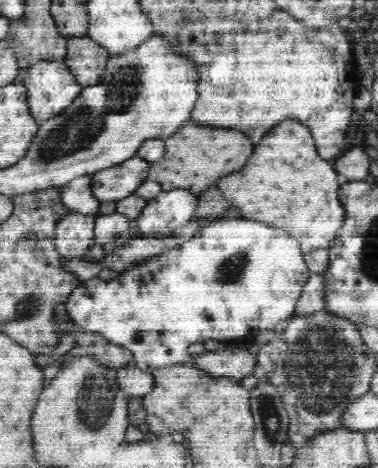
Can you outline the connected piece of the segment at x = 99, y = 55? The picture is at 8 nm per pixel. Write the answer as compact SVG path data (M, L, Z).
M86 34L83 37L68 37L65 64L81 86L101 84L108 63L109 51Z

